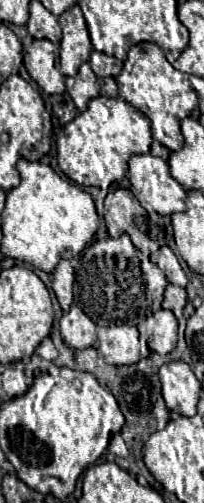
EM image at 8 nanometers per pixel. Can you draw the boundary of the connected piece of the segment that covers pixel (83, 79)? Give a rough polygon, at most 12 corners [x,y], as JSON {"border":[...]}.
{"border":[[83,63],[65,85],[79,111],[99,95],[99,81]]}

